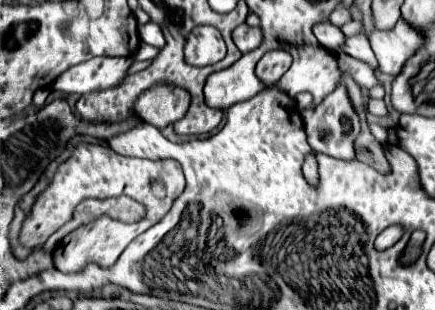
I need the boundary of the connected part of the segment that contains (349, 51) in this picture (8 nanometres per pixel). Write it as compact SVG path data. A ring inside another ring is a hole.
M360 33L360 35L354 35L354 37L348 37L346 43L342 45L340 53L346 53L350 57L356 57L356 59L362 59L364 63L368 63L374 71L378 69L378 63L376 63L376 57L370 49L370 43L366 41L366 35Z

